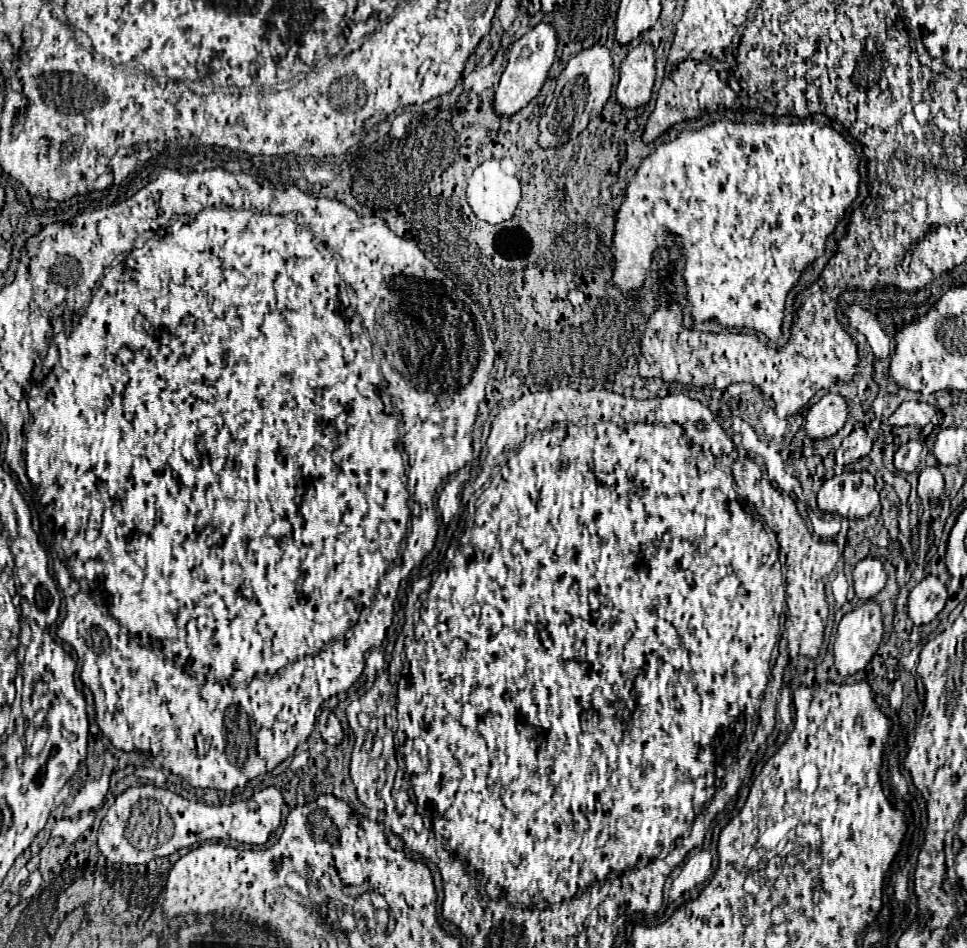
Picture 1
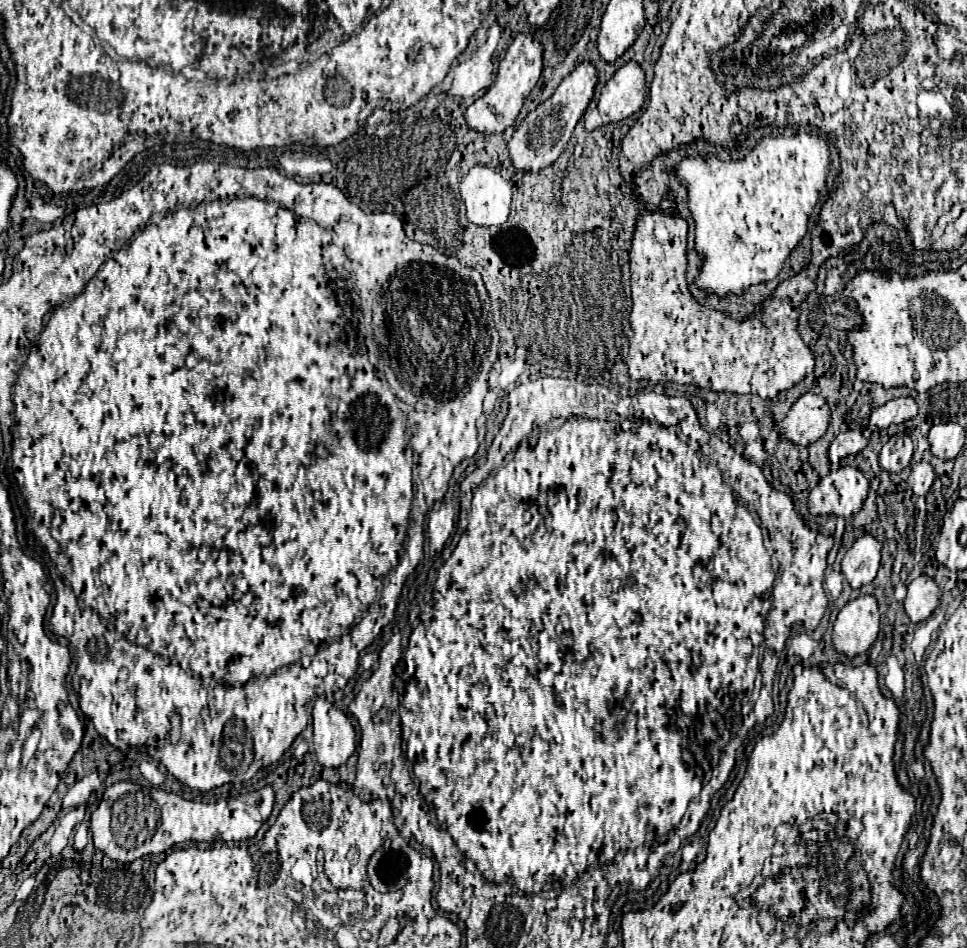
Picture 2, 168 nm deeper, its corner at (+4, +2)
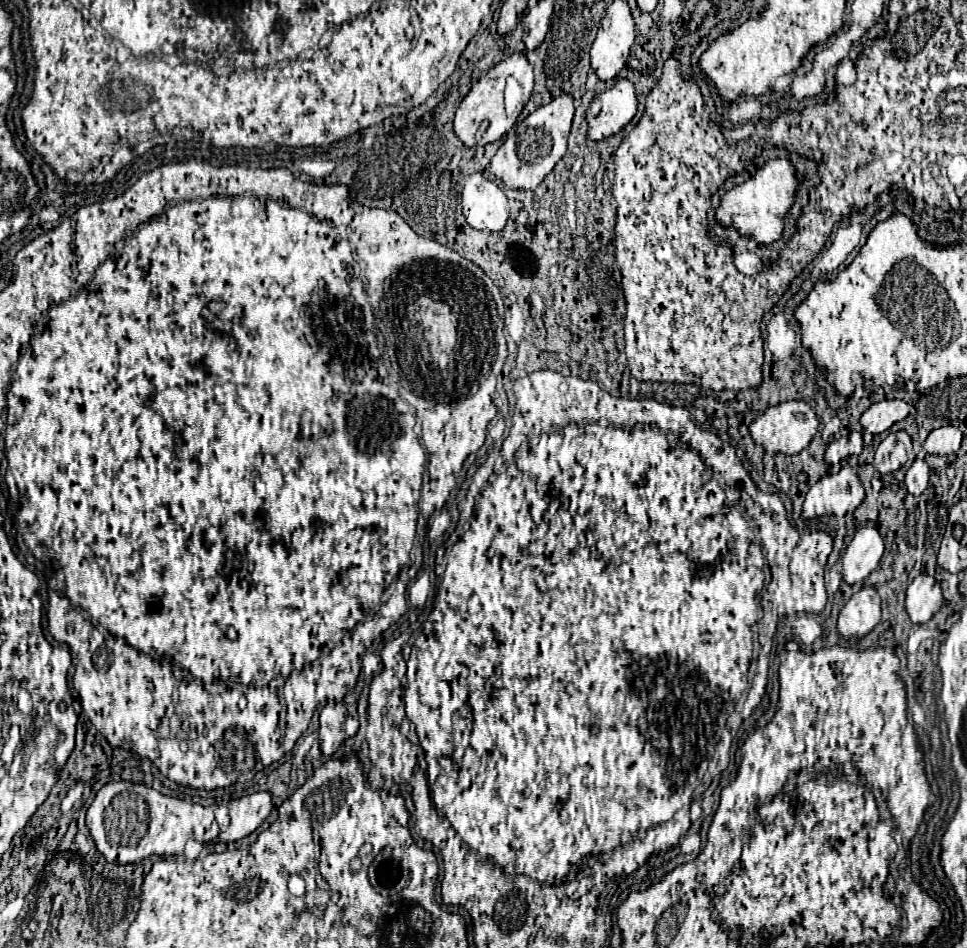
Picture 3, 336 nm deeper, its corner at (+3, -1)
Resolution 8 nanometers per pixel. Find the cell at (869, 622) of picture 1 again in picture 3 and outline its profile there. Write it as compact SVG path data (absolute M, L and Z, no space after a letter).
M873 587L855 593L839 613L837 631L843 639L861 639L875 629L881 619L881 599Z

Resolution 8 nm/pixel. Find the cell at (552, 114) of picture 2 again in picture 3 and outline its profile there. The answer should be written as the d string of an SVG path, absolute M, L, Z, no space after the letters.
M559 95L551 103L537 107L525 121L521 121L515 133L507 133L505 143L491 159L491 173L513 189L535 189L563 159L567 153L567 137L571 131L575 105L573 95Z

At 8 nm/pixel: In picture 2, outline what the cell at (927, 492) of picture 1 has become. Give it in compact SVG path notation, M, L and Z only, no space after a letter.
M918 462L918 464L912 466L908 486L912 488L912 492L916 496L924 496L930 490L932 482L934 482L934 470L928 462Z

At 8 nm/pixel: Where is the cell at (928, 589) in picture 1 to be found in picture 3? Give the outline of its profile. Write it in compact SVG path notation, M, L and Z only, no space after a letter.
M919 575L907 587L907 613L913 623L927 623L943 605L943 593L939 583L929 575Z

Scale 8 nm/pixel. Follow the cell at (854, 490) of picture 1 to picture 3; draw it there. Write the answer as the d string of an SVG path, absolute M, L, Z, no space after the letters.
M843 467L835 475L821 477L807 493L801 517L821 517L821 515L835 515L845 517L853 513L865 499L865 487L857 477L853 467Z

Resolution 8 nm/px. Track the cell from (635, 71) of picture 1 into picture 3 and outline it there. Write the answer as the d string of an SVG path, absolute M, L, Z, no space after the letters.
M619 79L611 89L603 91L601 95L597 95L591 103L591 107L587 109L587 117L589 117L589 137L599 141L599 139L607 139L615 133L619 133L637 113L637 93L635 93L635 85L629 79Z

